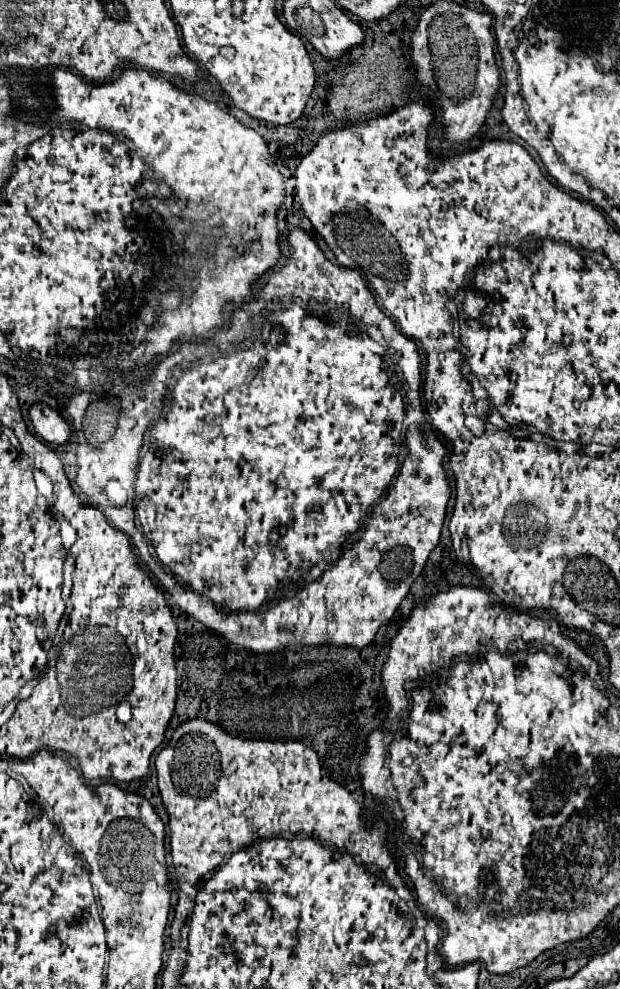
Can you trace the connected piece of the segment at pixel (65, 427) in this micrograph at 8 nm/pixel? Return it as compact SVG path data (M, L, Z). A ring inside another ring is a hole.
M35 404L29 410L35 432L49 444L67 444L71 438L69 422L47 404Z

